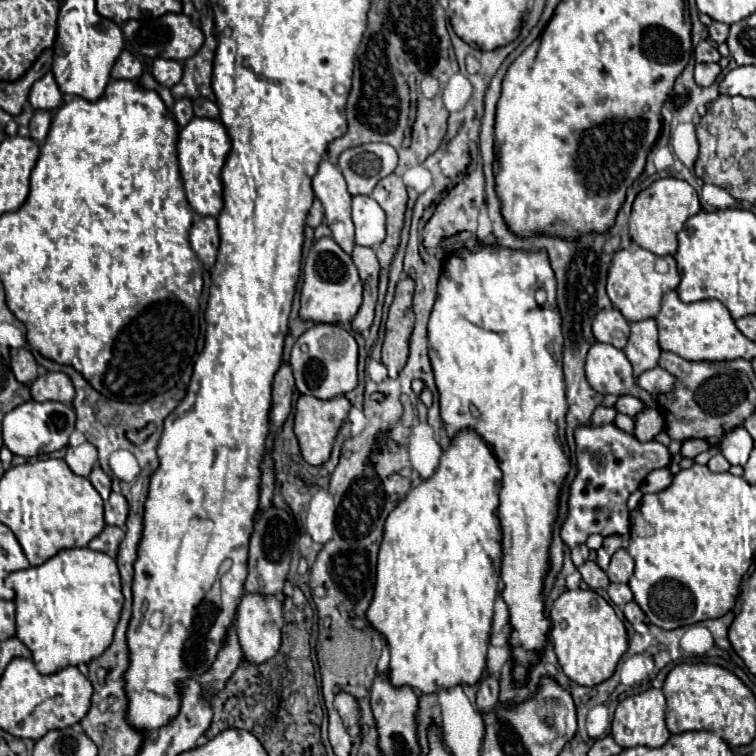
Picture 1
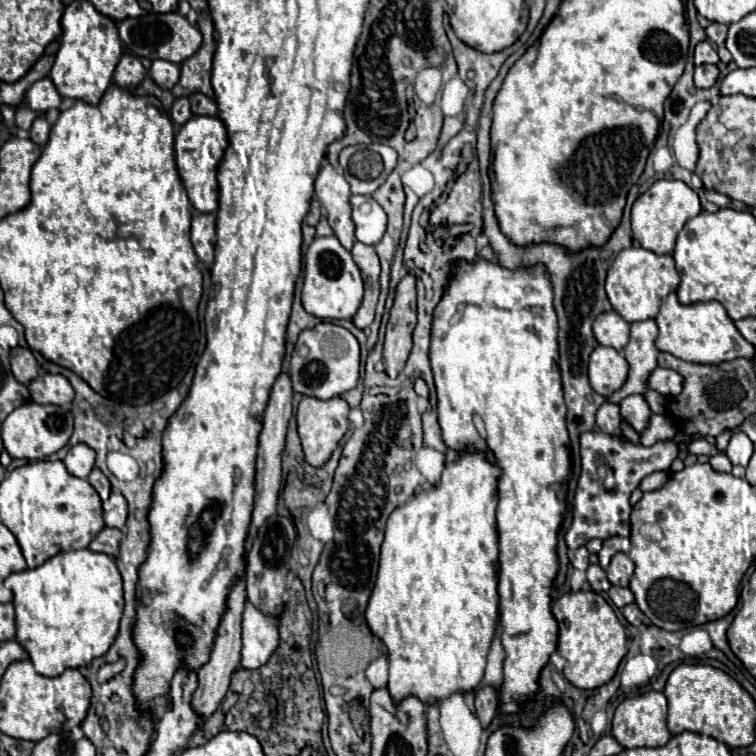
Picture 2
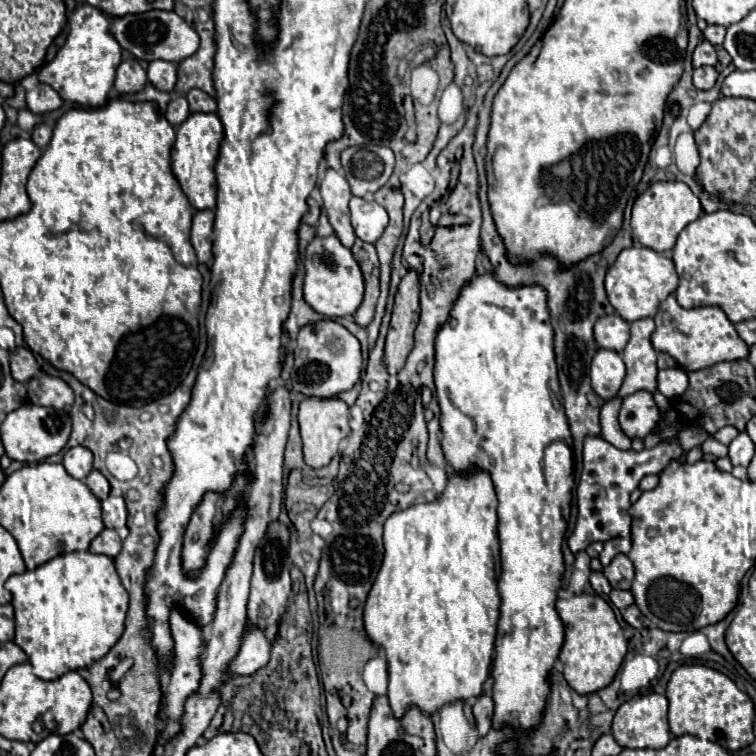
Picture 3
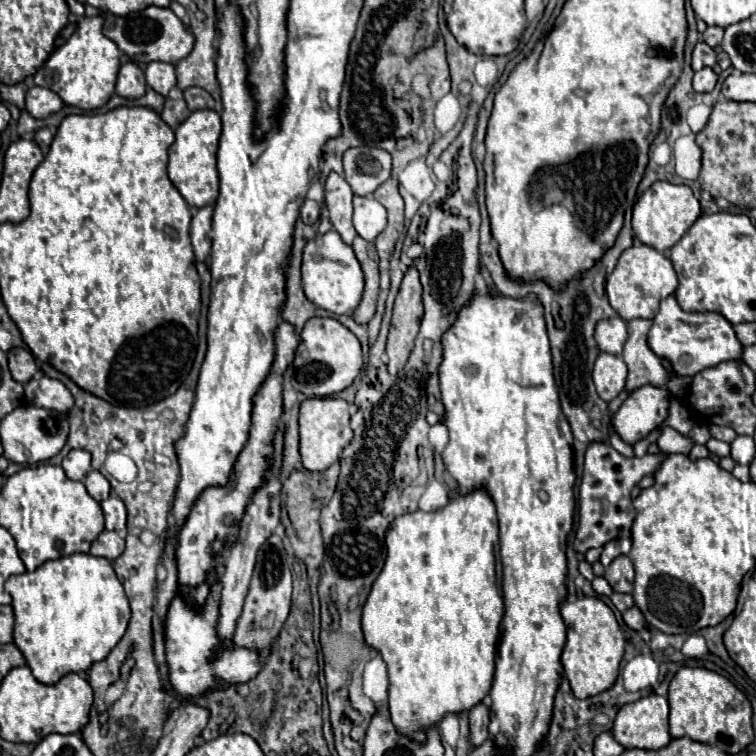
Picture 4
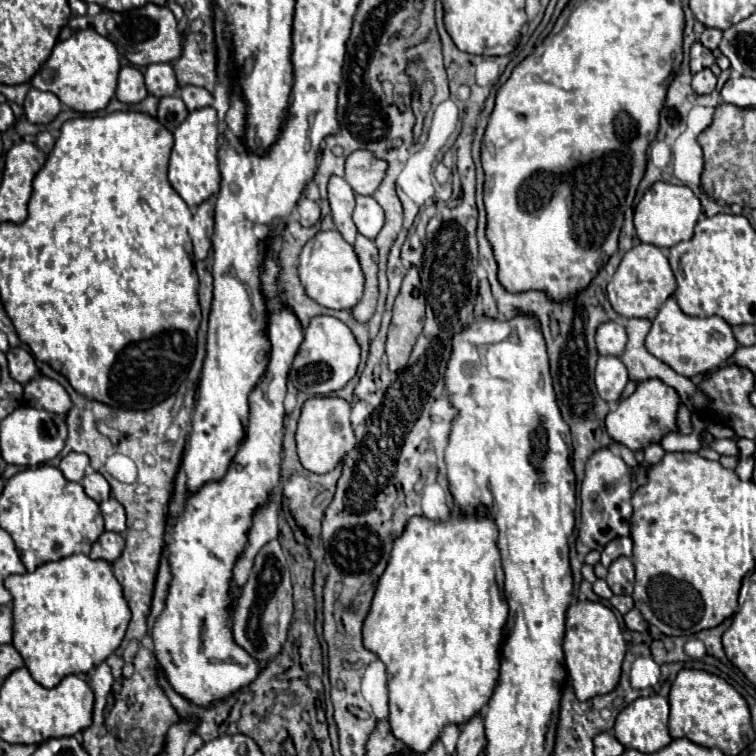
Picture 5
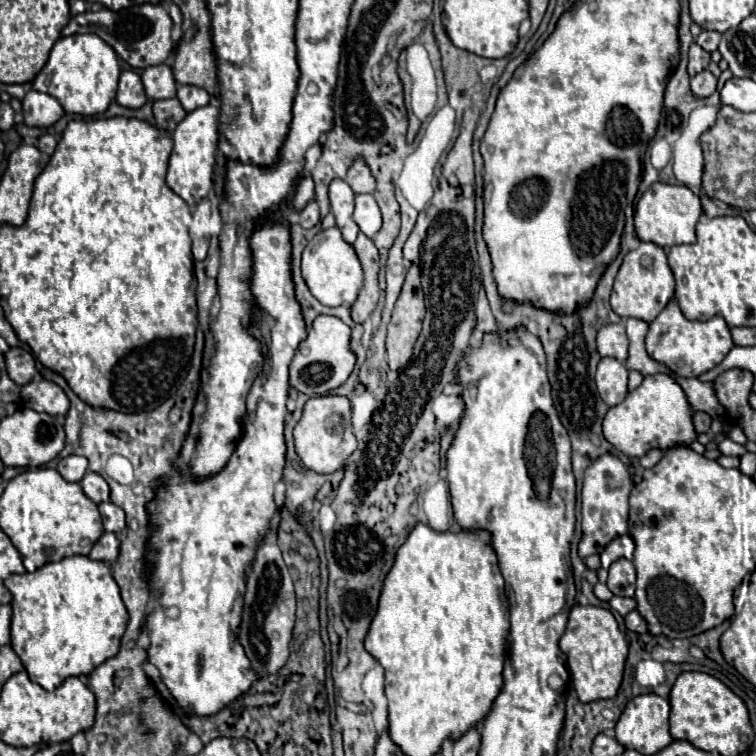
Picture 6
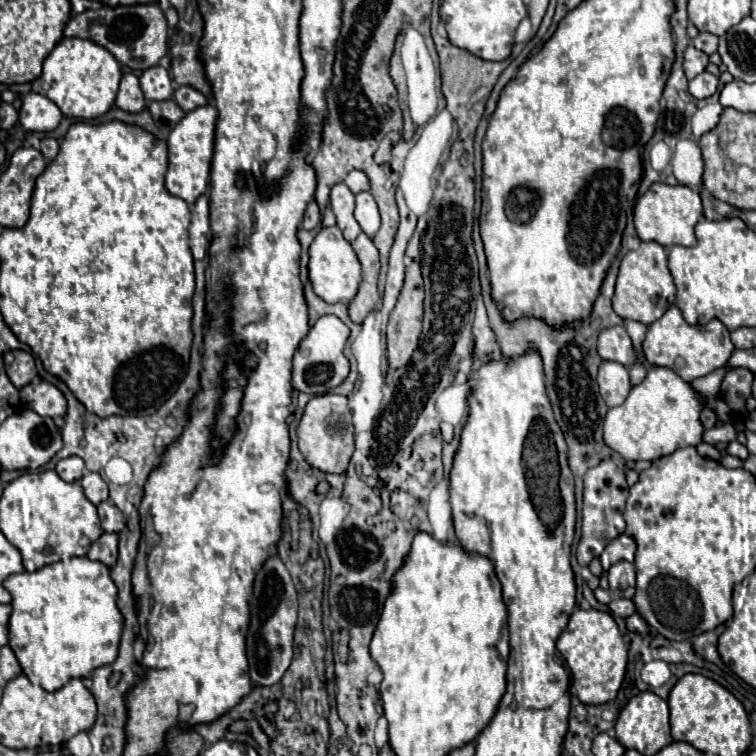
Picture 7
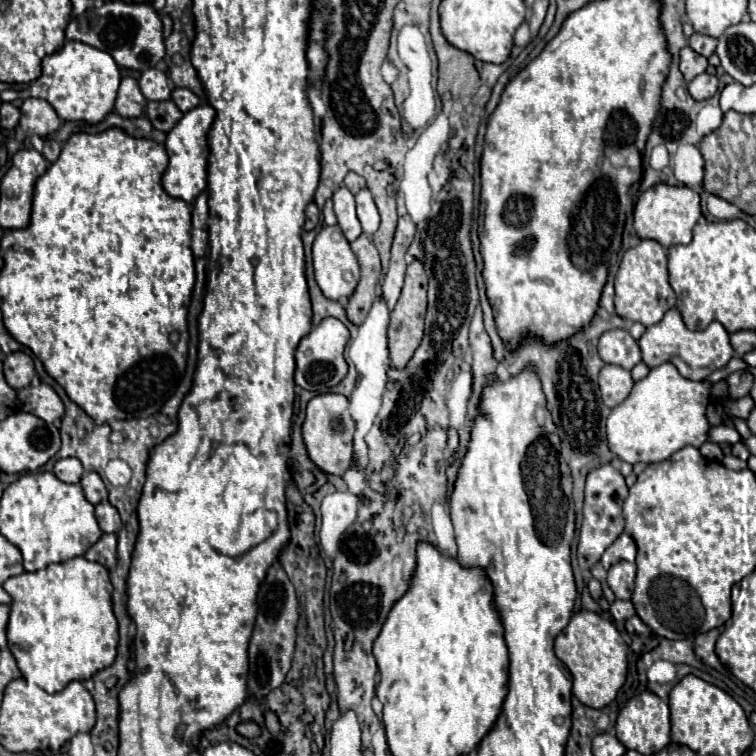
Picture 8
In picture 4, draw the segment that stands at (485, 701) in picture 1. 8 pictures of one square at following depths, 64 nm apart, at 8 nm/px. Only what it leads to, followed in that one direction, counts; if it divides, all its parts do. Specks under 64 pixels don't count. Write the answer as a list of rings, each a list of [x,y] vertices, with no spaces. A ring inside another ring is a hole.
[[[484,702],[470,710],[468,726],[470,726],[470,744],[472,744],[472,748],[482,746],[488,740],[488,706]]]

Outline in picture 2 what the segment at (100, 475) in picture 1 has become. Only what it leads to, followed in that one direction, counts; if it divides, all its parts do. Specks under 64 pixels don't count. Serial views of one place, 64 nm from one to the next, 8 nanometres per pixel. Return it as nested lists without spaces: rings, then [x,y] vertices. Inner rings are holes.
[[[94,468],[94,470],[90,472],[88,482],[92,484],[92,488],[98,492],[98,496],[100,496],[102,500],[106,500],[106,498],[110,496],[110,482],[108,482],[108,478],[106,478],[98,468]]]

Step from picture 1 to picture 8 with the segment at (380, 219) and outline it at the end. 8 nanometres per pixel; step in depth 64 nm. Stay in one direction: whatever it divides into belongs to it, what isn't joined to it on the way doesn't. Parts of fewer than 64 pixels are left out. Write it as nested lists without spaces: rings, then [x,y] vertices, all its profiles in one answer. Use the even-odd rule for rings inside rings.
[[[362,188],[356,194],[356,212],[358,212],[358,220],[362,222],[364,232],[374,234],[380,226],[380,216],[378,216],[378,208],[376,208],[374,198],[368,188]]]

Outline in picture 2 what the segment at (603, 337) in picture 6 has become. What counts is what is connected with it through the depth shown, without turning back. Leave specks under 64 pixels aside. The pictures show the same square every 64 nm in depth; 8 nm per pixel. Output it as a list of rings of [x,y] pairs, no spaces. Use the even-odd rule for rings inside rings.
[[[606,312],[600,314],[594,320],[594,336],[602,346],[610,346],[616,348],[618,352],[628,344],[628,336],[630,336],[630,324],[616,312]]]

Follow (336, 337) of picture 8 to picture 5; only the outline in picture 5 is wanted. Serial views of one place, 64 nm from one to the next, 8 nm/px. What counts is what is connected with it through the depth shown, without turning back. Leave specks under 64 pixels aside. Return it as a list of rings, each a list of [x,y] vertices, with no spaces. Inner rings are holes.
[[[316,316],[304,330],[304,342],[290,368],[290,382],[296,390],[312,394],[328,394],[346,386],[346,382],[356,374],[360,362],[360,346],[356,344],[350,328],[334,316]]]

